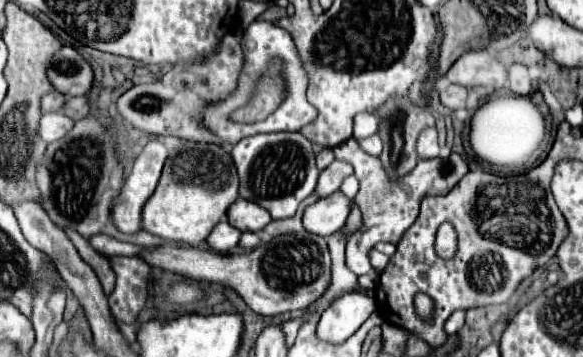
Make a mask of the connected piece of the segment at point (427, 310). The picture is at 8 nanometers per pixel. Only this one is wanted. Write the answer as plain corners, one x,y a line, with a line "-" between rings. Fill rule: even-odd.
418,294
416,296
416,312
423,319
432,314
432,300
426,294

